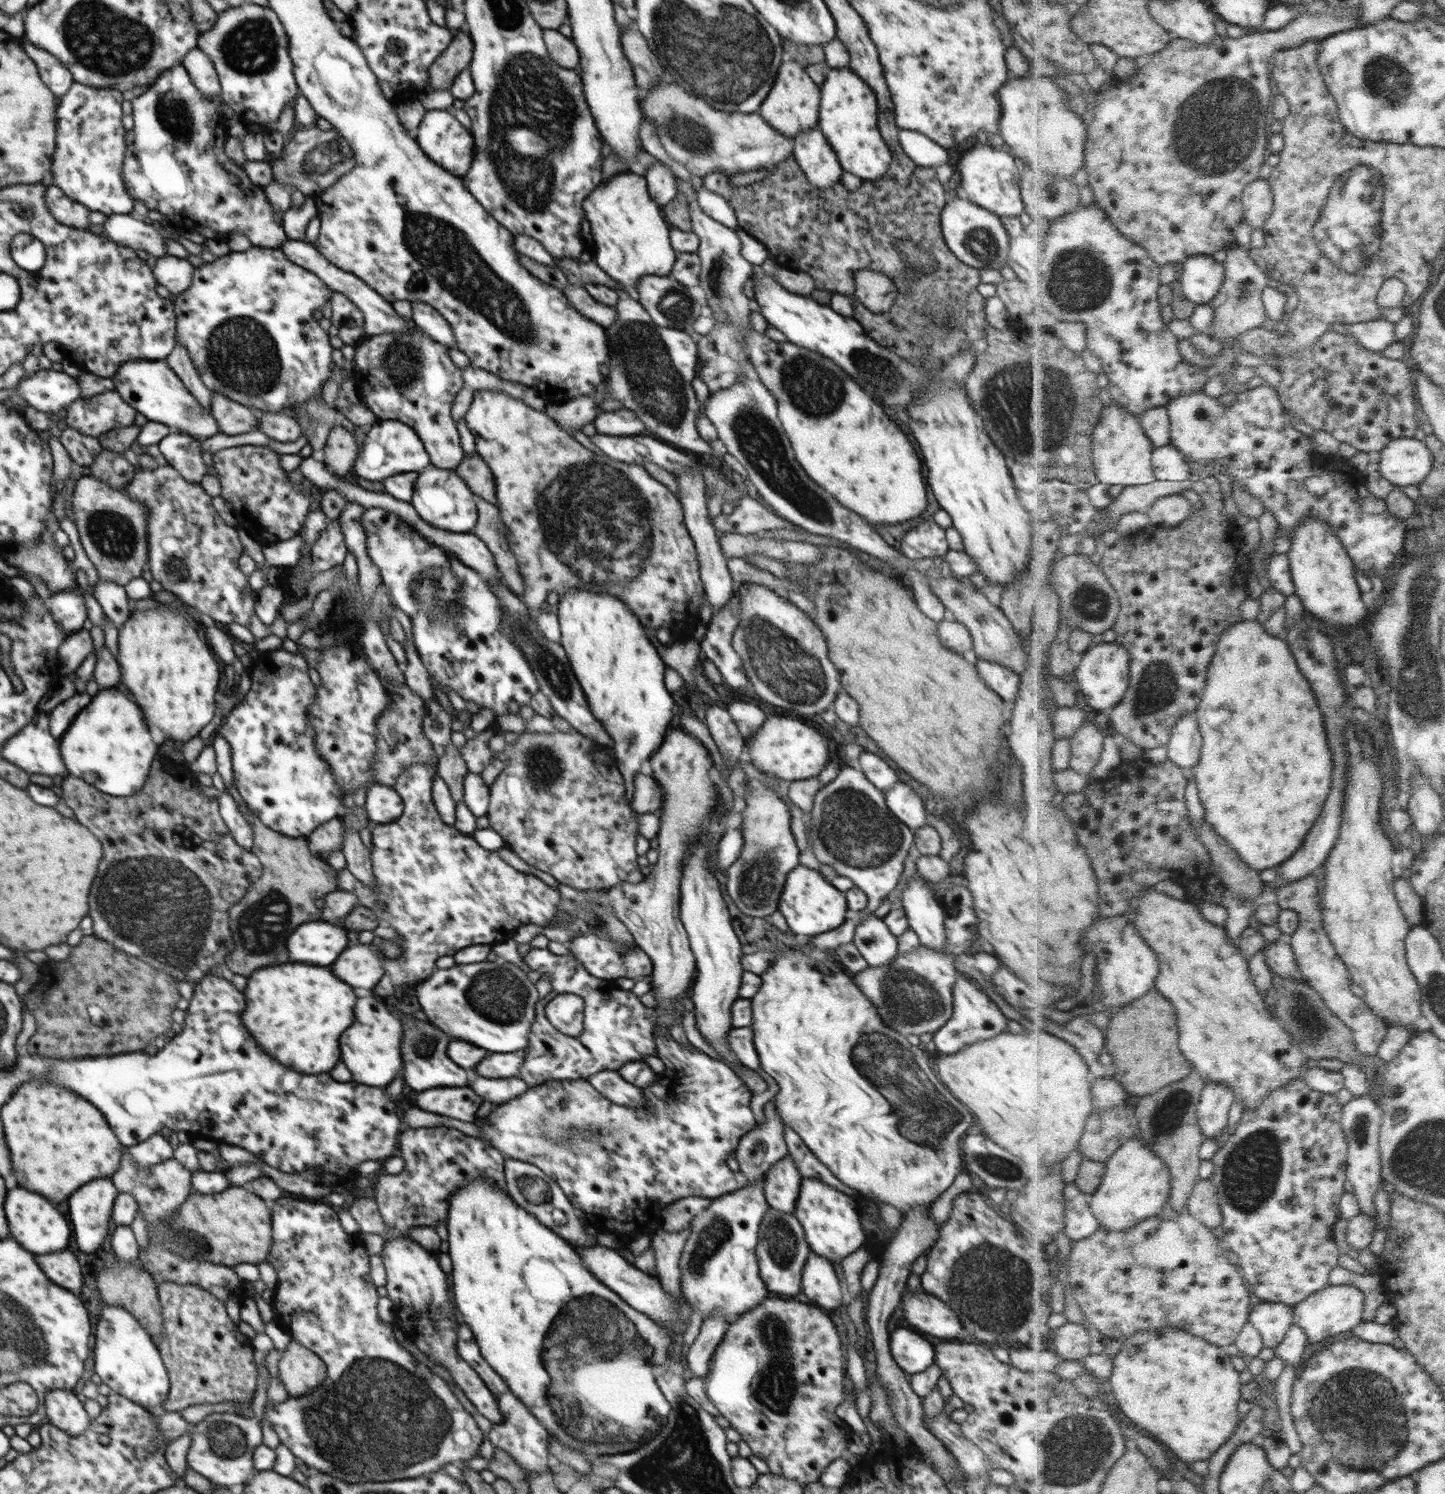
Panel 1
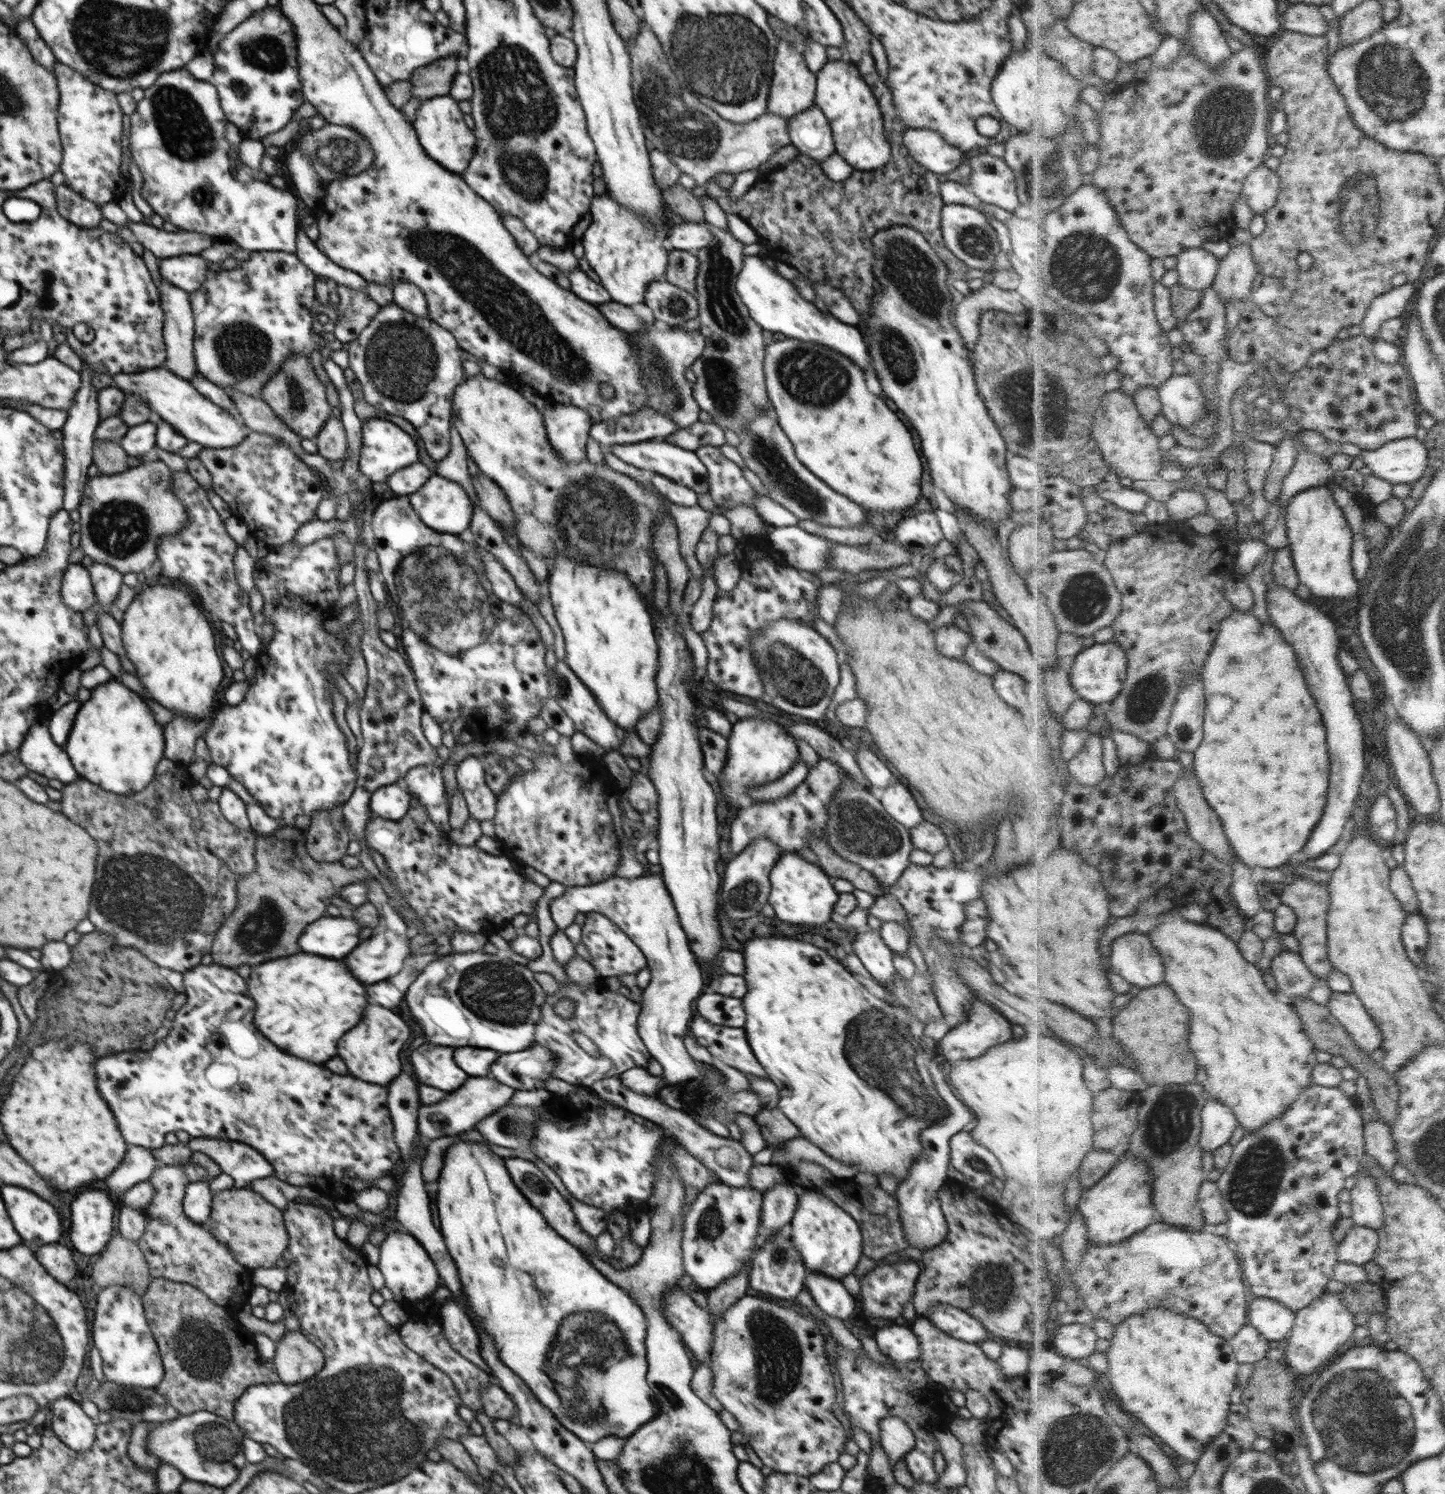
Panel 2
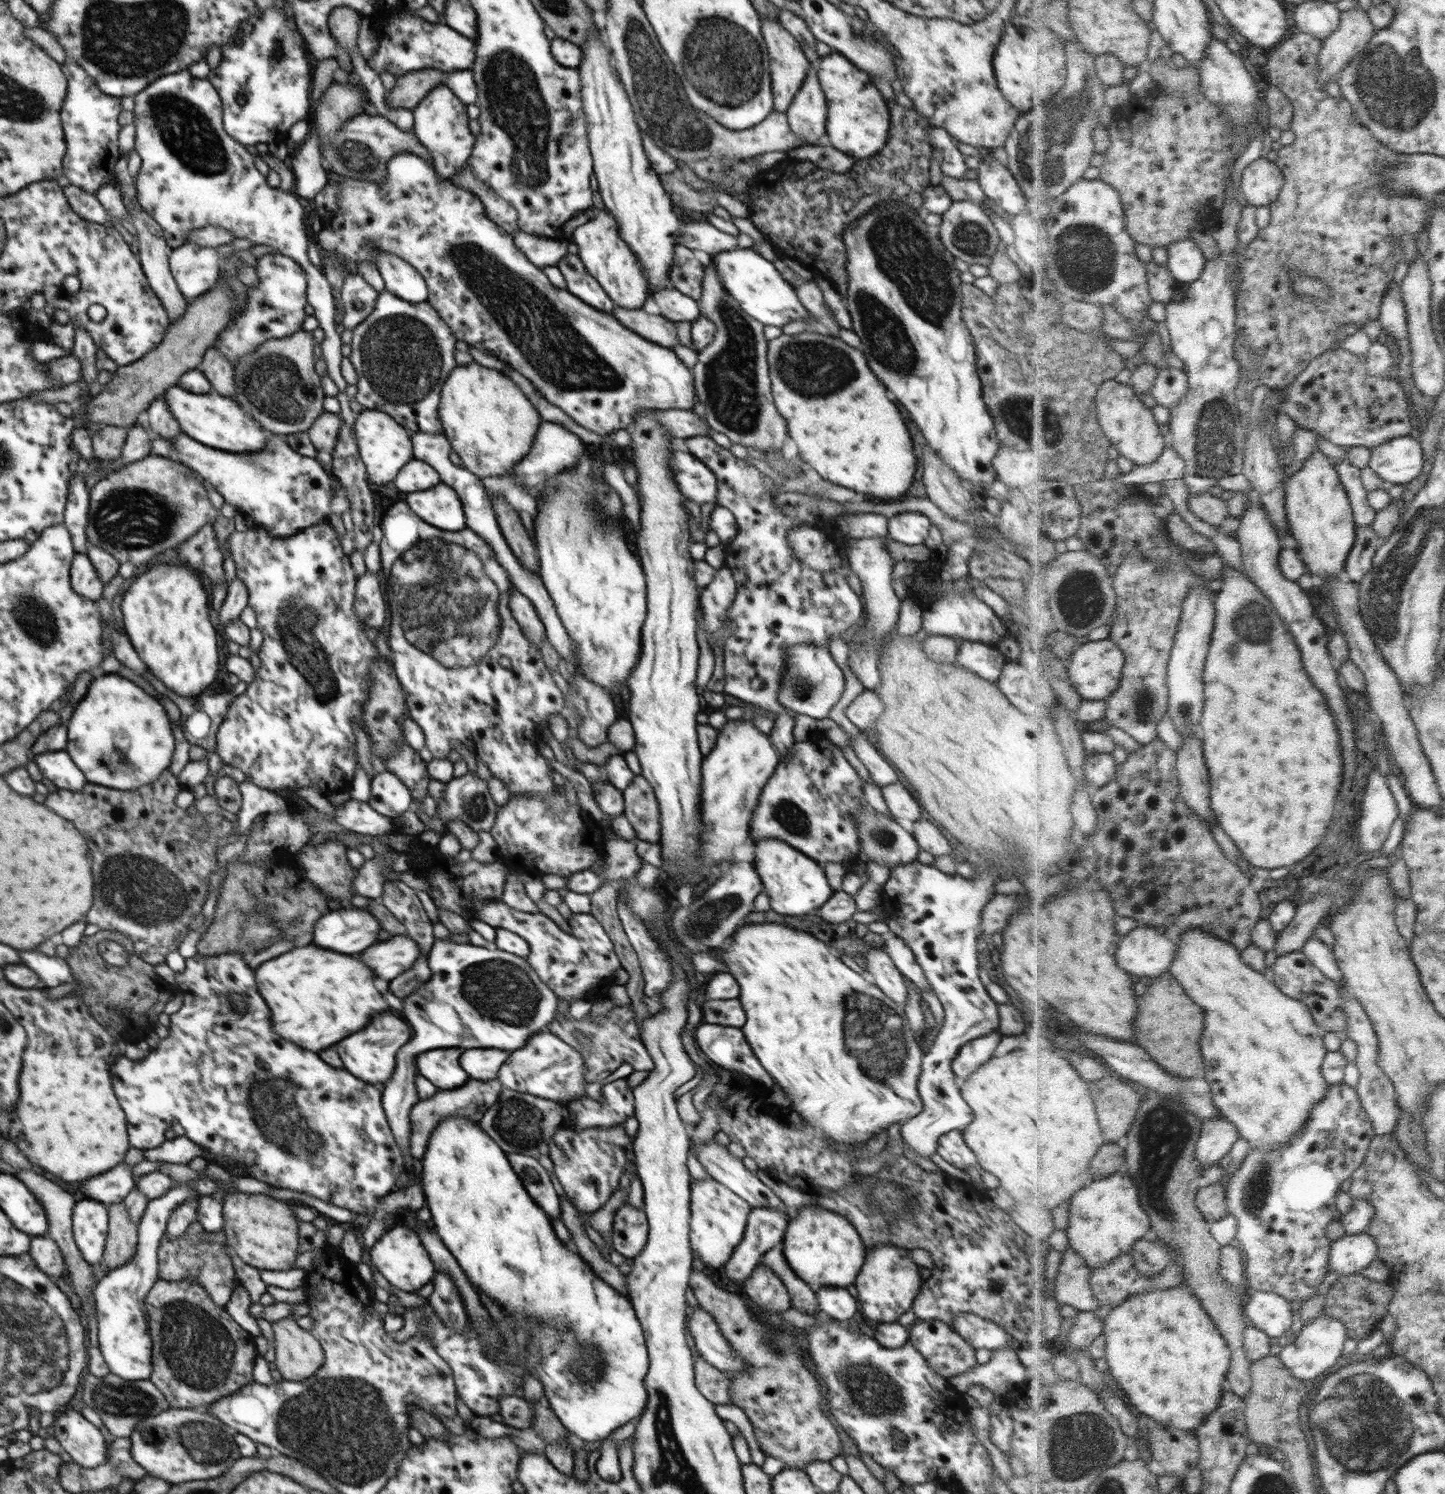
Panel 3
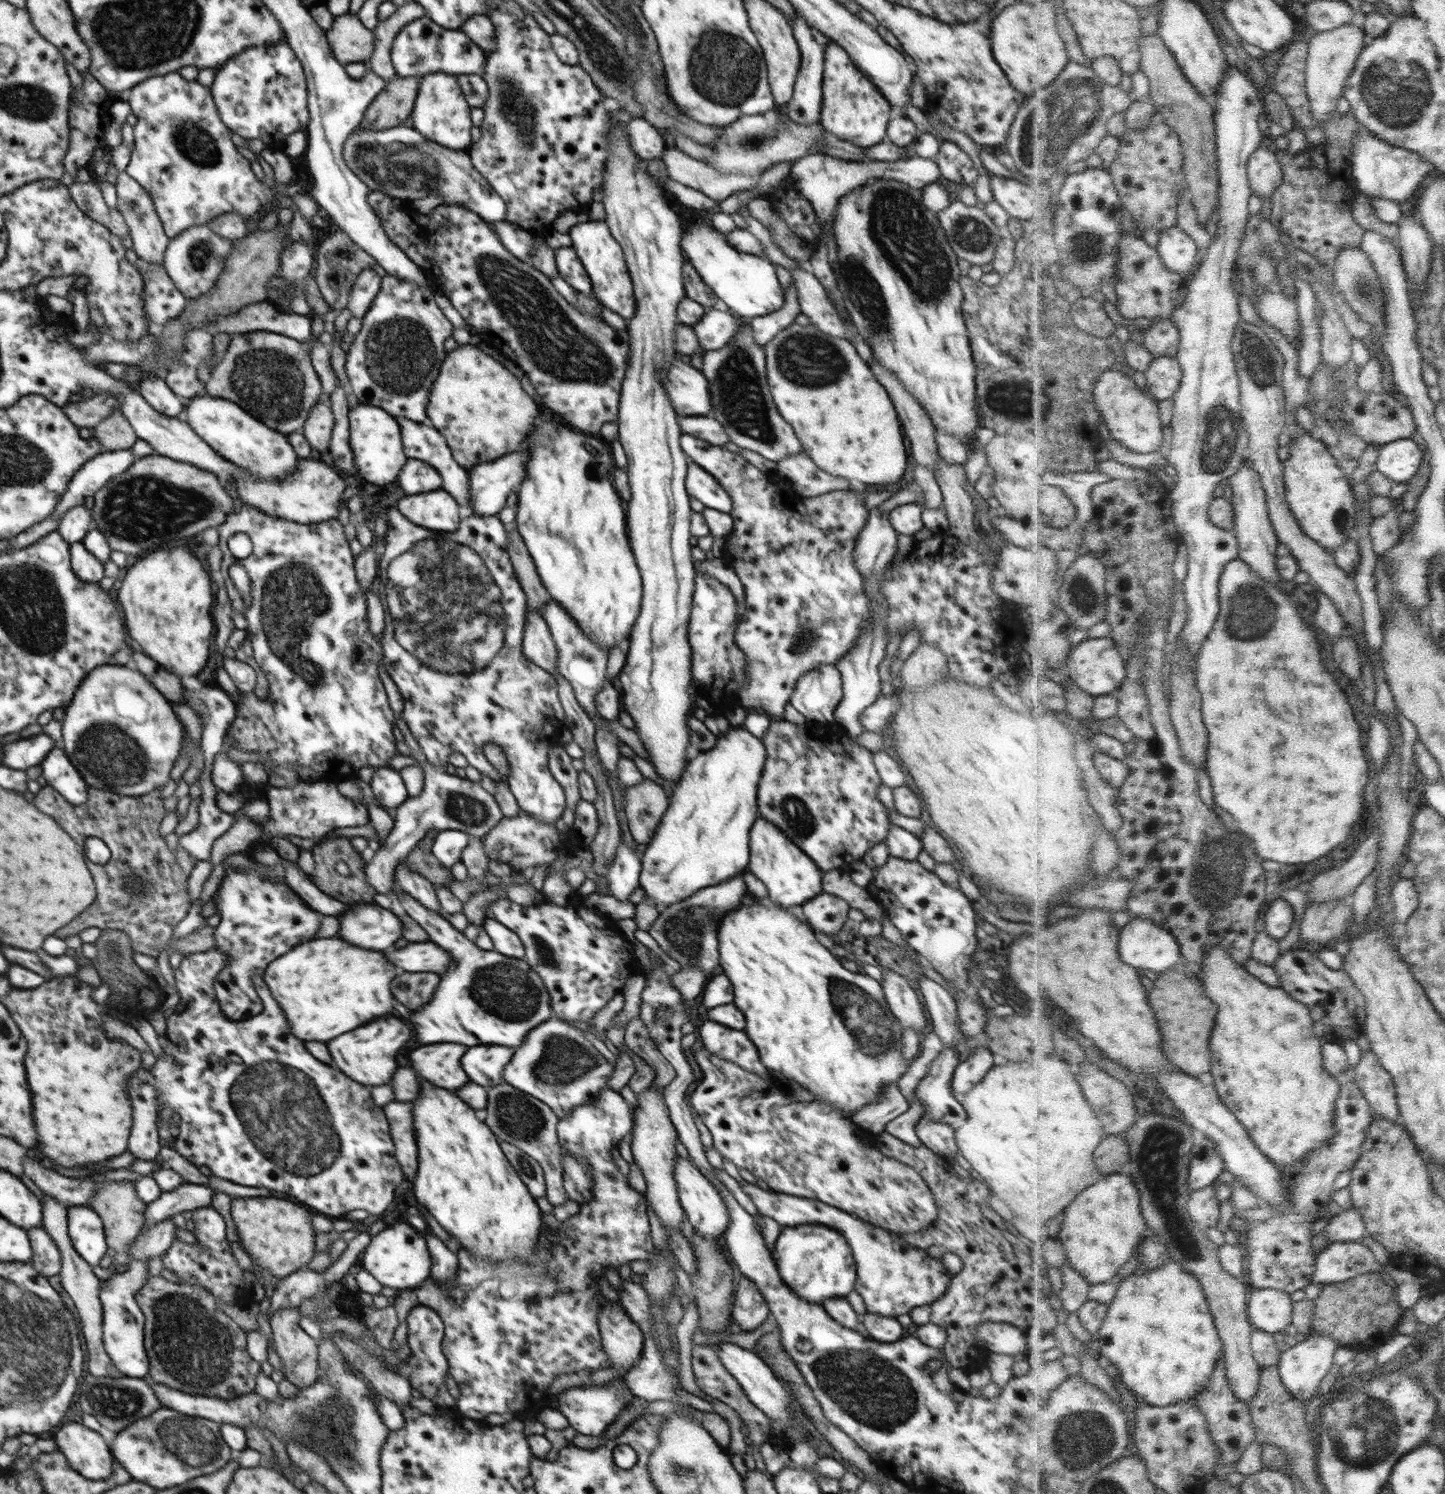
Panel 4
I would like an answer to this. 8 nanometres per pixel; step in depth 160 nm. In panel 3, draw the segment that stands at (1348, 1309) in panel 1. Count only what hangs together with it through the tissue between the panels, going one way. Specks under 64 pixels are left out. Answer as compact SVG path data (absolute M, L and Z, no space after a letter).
M1328 1313L1316 1317L1316 1322L1310 1322L1303 1328L1300 1335L1294 1338L1280 1353L1287 1367L1302 1380L1316 1380L1328 1370L1332 1370L1340 1358L1344 1356L1347 1340L1350 1338L1346 1322Z

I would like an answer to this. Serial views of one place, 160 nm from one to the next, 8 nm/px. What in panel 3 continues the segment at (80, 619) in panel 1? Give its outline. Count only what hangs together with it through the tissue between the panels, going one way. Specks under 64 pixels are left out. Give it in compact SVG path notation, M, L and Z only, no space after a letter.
M86 554L74 555L70 569L71 587L84 598L97 601L102 597L104 584Z

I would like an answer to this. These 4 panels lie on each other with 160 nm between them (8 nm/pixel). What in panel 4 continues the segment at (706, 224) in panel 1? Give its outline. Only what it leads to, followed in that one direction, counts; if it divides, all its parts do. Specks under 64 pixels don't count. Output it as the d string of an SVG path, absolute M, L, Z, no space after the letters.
M744 318L743 322L745 322L743 329L740 329L731 341L722 348L706 351L703 354L704 366L700 371L707 378L708 390L711 394L712 408L709 416L714 417L724 427L729 434L729 440L736 446L753 450L764 458L778 462L780 459L802 452L802 444L794 436L792 426L786 424L773 401L766 374L766 356L763 347L755 341L751 319Z

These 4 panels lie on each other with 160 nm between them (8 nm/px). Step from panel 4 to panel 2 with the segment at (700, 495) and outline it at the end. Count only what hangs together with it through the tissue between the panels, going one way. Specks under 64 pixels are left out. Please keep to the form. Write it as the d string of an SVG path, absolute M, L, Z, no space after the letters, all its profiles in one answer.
M662 439L642 441L634 444L613 444L611 450L622 462L631 464L642 470L651 470L652 472L666 476L678 484L683 484L694 490L697 494L704 494L709 491L709 474L704 463L699 456L691 450L684 450L679 446L674 446L671 442Z

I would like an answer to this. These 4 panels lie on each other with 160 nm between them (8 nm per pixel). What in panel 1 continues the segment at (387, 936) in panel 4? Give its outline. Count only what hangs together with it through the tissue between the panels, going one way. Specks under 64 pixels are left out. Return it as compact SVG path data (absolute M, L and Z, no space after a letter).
M328 922L300 924L288 940L288 956L292 962L328 966L346 948L348 938L344 928L334 928Z

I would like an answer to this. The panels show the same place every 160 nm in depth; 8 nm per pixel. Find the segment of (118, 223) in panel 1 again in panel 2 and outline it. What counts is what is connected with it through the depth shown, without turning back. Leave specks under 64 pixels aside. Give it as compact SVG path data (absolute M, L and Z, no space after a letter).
M130 221L125 228L130 229L134 235L133 240L138 241L159 260L184 254L198 255L202 250L210 248L216 240L210 235L195 231L165 232L142 222Z

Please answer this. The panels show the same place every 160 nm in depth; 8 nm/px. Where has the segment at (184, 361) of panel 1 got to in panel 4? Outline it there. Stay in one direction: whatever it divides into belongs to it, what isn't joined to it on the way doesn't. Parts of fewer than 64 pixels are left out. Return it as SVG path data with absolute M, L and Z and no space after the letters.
M118 171L115 187L117 192L117 209L122 213L122 217L125 218L129 235L134 242L132 250L142 261L146 261L148 264L163 265L164 252L168 247L169 239L163 230L163 224L154 208L151 195L126 171Z

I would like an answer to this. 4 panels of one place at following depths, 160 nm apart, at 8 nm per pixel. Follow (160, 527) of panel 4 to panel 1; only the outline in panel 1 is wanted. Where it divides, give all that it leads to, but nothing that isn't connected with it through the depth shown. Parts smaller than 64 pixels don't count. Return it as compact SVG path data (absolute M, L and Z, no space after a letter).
M91 475L75 481L69 498L70 511L74 513L80 542L88 558L96 567L102 580L124 586L132 577L142 576L148 562L147 508L144 503L132 499L125 484L122 488L112 488Z

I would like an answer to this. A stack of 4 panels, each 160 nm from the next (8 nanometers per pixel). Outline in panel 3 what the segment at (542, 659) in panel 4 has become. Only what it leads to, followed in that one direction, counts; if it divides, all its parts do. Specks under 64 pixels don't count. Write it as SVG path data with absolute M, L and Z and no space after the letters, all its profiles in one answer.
M512 587L509 607L522 632L528 637L531 644L540 650L543 638L546 637L545 626L535 611L531 600L516 587Z

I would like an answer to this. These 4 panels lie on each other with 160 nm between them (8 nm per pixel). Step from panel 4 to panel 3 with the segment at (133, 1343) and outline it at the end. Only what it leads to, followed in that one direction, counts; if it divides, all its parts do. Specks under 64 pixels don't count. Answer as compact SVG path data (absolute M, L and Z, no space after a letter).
M186 1182L170 1188L170 1191L160 1198L149 1200L146 1211L137 1225L136 1255L124 1266L108 1271L93 1288L98 1319L98 1348L109 1371L124 1380L146 1380L151 1377L153 1344L149 1335L145 1298L159 1279L157 1252L172 1212L180 1204L184 1204L184 1201L199 1196L198 1191Z

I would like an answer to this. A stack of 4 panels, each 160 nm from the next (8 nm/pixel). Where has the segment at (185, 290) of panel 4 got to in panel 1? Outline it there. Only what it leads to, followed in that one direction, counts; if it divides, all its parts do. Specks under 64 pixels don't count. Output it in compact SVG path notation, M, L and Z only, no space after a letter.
M167 255L153 259L151 267L156 283L166 287L172 295L180 295L192 284L195 267L187 259Z

